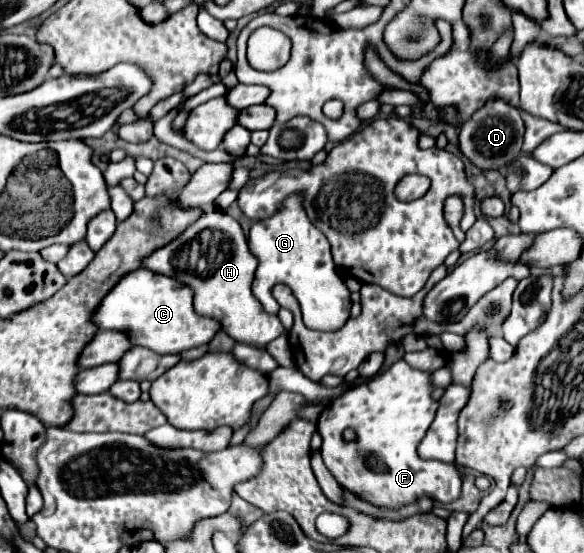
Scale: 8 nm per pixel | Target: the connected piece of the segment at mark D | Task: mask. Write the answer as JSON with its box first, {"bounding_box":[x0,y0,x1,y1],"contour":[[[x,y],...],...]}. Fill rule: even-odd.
{"bounding_box":[458,100,524,170],"contour":[[[490,100],[458,132],[462,154],[482,170],[486,168],[496,170],[514,162],[520,156],[522,136],[524,136],[524,122],[520,120],[518,110],[510,108],[510,104],[504,100]]]}

